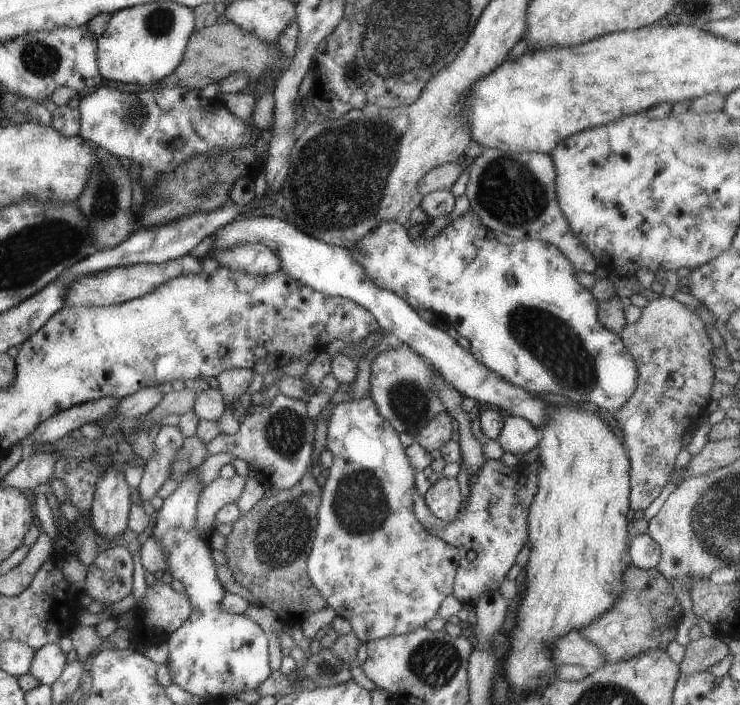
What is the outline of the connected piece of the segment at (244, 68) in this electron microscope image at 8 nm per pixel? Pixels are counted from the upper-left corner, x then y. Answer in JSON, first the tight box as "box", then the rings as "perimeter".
{"box":[159,22,289,89],"perimeter":[[[223,22],[199,29],[191,36],[185,45],[179,66],[159,80],[163,87],[185,87],[186,89],[202,89],[207,84],[218,82],[228,74],[245,72],[251,81],[257,80],[257,76],[269,74],[273,68],[277,74],[281,74],[289,63],[279,50],[280,43],[267,44],[257,40],[256,35],[245,32],[241,27],[230,22]]]}

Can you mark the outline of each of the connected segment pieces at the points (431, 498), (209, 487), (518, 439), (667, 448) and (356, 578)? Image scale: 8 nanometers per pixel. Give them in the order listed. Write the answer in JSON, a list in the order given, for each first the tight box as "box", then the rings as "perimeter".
[{"box":[424,475,461,522],"perimeter":[[[440,475],[425,492],[424,503],[435,518],[443,522],[453,522],[461,508],[461,492],[456,478]]]},{"box":[195,475,247,538],"perimeter":[[[234,475],[224,479],[217,477],[202,487],[199,493],[195,511],[195,530],[201,538],[209,531],[217,510],[226,504],[236,504],[247,476]]]},{"box":[497,415,539,456],"perimeter":[[[509,415],[503,421],[497,444],[503,452],[511,452],[515,456],[525,455],[539,442],[539,429],[517,415]]]},{"box":[612,296,715,515],"perimeter":[[[657,296],[641,308],[637,322],[626,323],[617,334],[633,357],[637,371],[637,384],[631,398],[614,411],[612,416],[623,434],[622,444],[630,462],[628,508],[638,515],[659,496],[663,486],[670,480],[675,456],[681,450],[681,437],[698,425],[698,419],[705,413],[706,405],[710,402],[710,388],[715,382],[711,354],[715,347],[707,336],[705,325],[691,307],[677,302],[673,297]]]},{"box":[306,396,461,643],"perimeter":[[[370,396],[342,401],[333,406],[327,414],[324,448],[331,452],[332,462],[329,468],[323,471],[326,480],[321,487],[321,498],[319,498],[317,509],[317,526],[314,530],[311,550],[309,550],[306,558],[306,573],[310,582],[325,599],[326,604],[331,606],[331,610],[349,622],[351,631],[361,643],[385,638],[385,636],[405,634],[405,632],[423,627],[425,622],[437,617],[439,604],[445,596],[452,594],[452,582],[457,567],[461,563],[459,551],[454,546],[445,544],[441,538],[435,538],[433,534],[429,534],[429,530],[425,530],[425,526],[421,526],[421,522],[415,518],[415,514],[413,514],[413,490],[415,490],[413,475],[415,472],[413,466],[409,464],[397,436],[397,430],[379,414],[377,406]]]}]

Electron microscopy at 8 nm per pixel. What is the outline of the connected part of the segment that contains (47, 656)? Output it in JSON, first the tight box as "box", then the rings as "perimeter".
{"box":[28,643,65,686],"perimeter":[[[47,643],[35,650],[28,673],[34,676],[41,685],[50,686],[65,668],[65,654],[58,643]]]}

